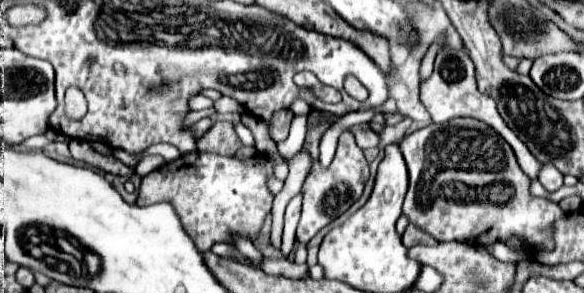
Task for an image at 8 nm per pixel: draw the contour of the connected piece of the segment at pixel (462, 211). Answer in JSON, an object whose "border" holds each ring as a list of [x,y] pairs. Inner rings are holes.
{"border":[[[455,118],[445,124],[429,124],[407,134],[401,140],[401,154],[409,168],[409,190],[403,202],[403,214],[409,222],[429,232],[439,242],[463,242],[469,246],[487,246],[499,240],[521,238],[527,248],[551,250],[553,224],[565,220],[565,212],[557,202],[547,198],[535,198],[531,194],[531,180],[519,168],[511,146],[487,124],[471,118]],[[459,164],[473,164],[471,170],[463,170]]]}

